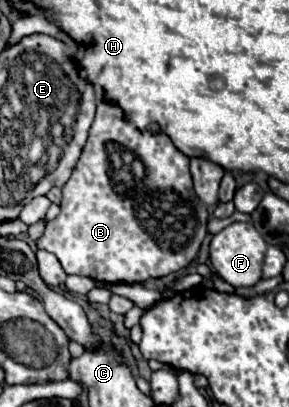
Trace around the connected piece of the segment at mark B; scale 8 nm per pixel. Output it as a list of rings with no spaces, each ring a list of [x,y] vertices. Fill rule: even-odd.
[[[99,98],[87,144],[71,178],[63,186],[61,214],[47,222],[37,246],[55,254],[67,274],[89,276],[93,280],[103,280],[105,284],[143,284],[187,268],[195,260],[207,234],[207,218],[209,212],[193,190],[189,156],[179,152],[175,144],[171,144],[171,138],[159,132],[159,128],[151,126],[141,132],[125,118],[117,104]],[[115,156],[133,156],[133,162],[143,166],[141,172],[137,174],[135,164],[129,160],[115,166]]]

